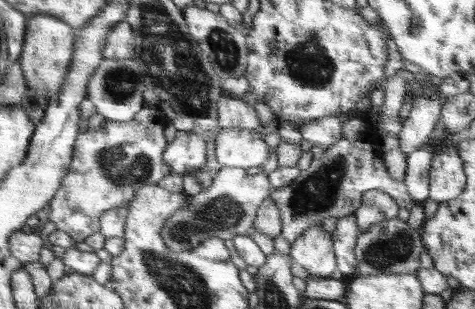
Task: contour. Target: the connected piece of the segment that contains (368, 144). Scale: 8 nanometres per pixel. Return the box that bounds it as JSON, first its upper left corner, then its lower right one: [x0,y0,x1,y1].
[270,115,422,246]

